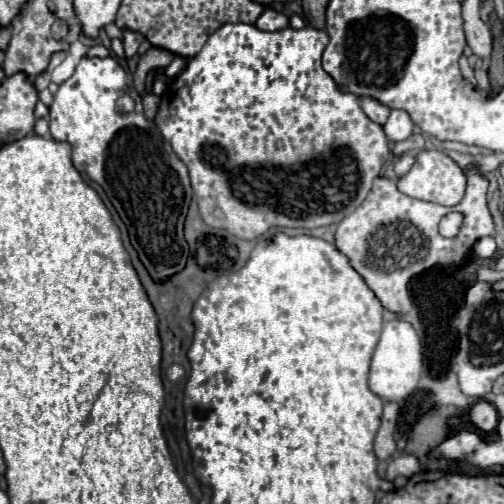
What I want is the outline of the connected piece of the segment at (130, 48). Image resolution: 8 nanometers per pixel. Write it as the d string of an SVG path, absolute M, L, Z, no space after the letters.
M125 29L125 31L123 31L125 59L131 59L131 57L137 53L137 49L139 49L141 41L143 41L143 35L141 35L141 33L135 33L135 31L129 31L129 29Z

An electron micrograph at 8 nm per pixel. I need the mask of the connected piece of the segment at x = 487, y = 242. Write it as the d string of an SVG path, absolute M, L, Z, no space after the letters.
M483 237L483 239L479 239L475 245L473 245L473 251L479 255L479 257L491 257L493 253L495 253L495 241L491 239L491 237Z

